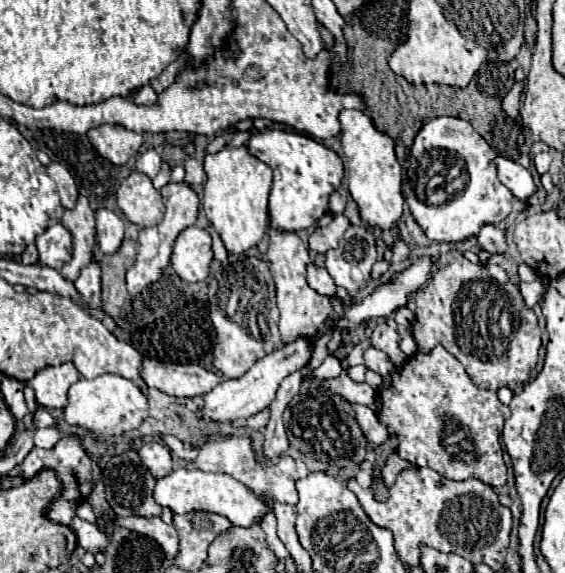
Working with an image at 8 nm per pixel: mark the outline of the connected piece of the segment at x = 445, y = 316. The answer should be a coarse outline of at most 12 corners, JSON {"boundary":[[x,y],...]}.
{"boundary":[[459,256],[417,292],[413,338],[477,388],[515,392],[541,328],[495,264]]}

